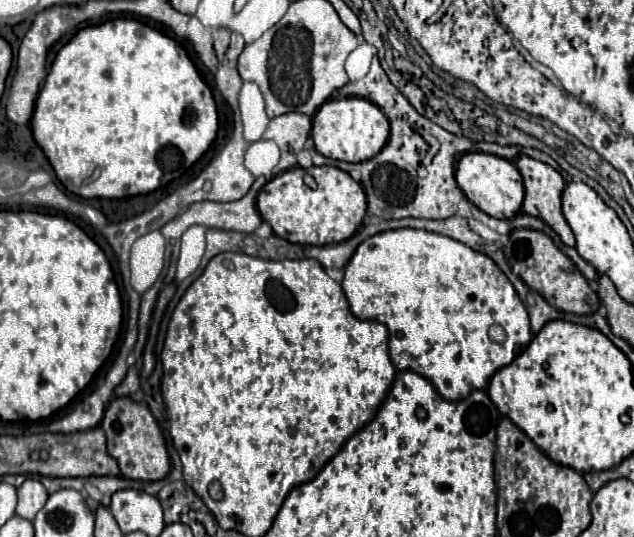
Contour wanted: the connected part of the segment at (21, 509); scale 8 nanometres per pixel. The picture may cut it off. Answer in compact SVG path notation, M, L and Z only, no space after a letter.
M28 478L20 488L18 488L18 506L16 506L16 514L26 518L26 520L34 520L36 512L46 504L48 500L48 492L42 486L40 480L36 478Z

